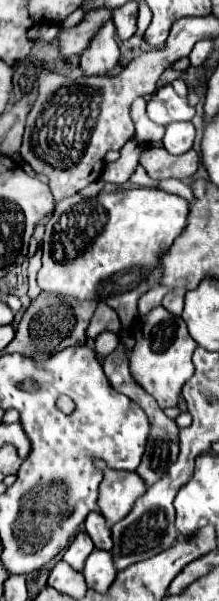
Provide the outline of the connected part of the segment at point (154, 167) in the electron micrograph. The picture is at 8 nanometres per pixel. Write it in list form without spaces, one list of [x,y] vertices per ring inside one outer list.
[[[144,144],[140,152],[140,164],[154,180],[178,178],[182,182],[188,182],[198,168],[198,154],[196,150],[188,150],[186,154],[174,156],[174,154],[168,154],[162,146]]]

